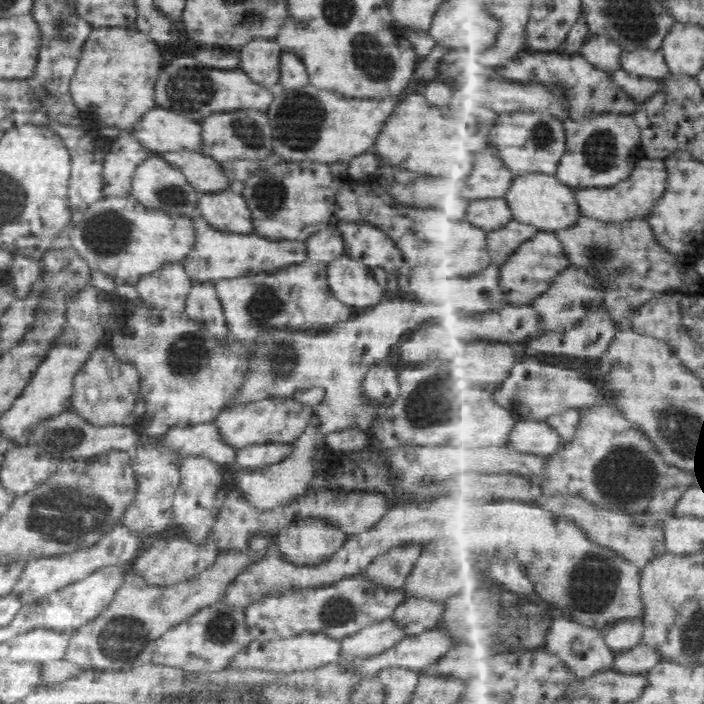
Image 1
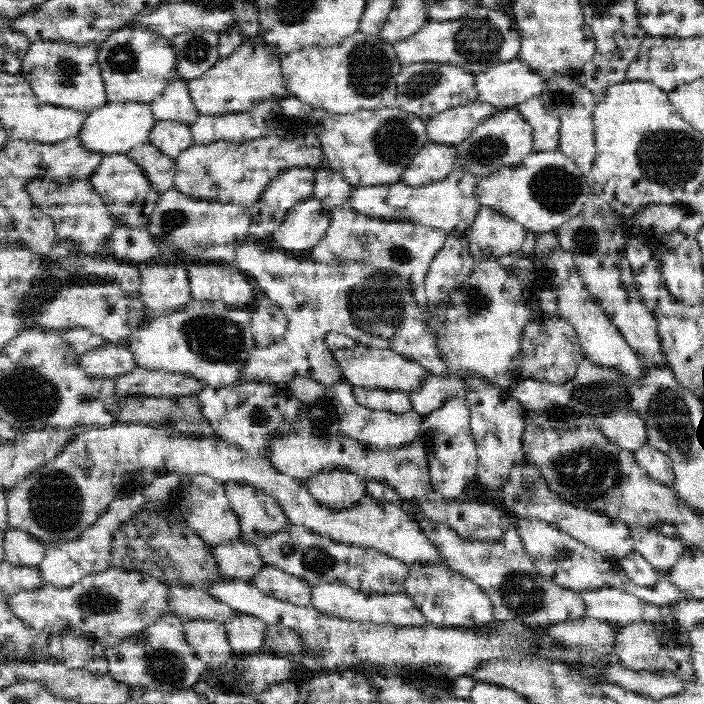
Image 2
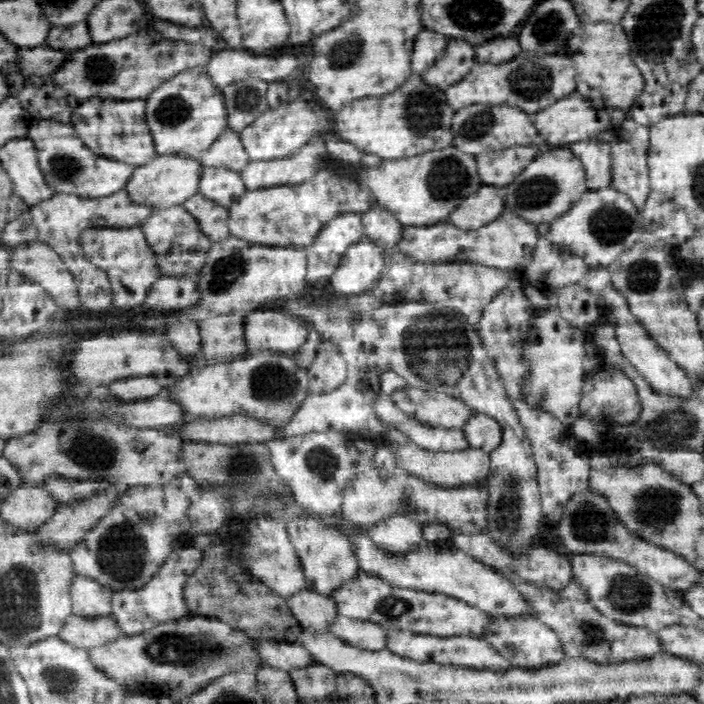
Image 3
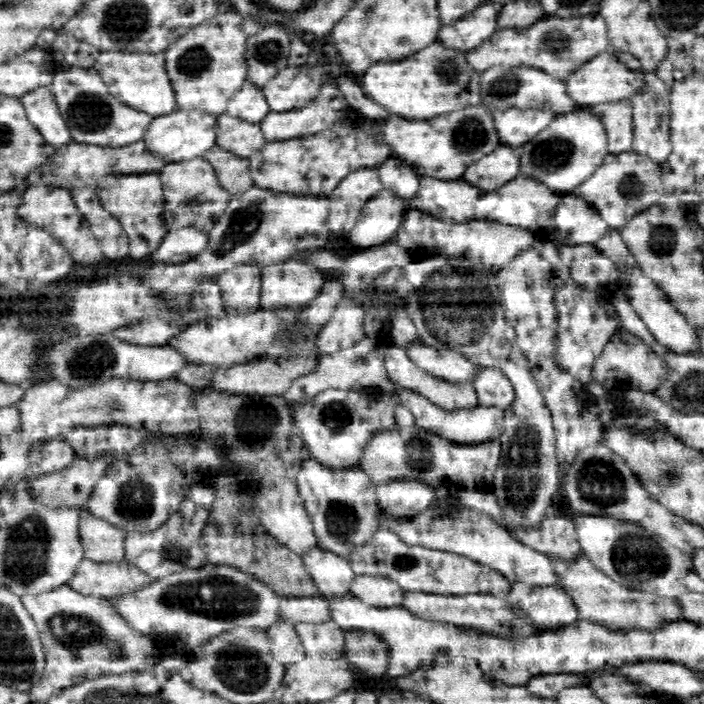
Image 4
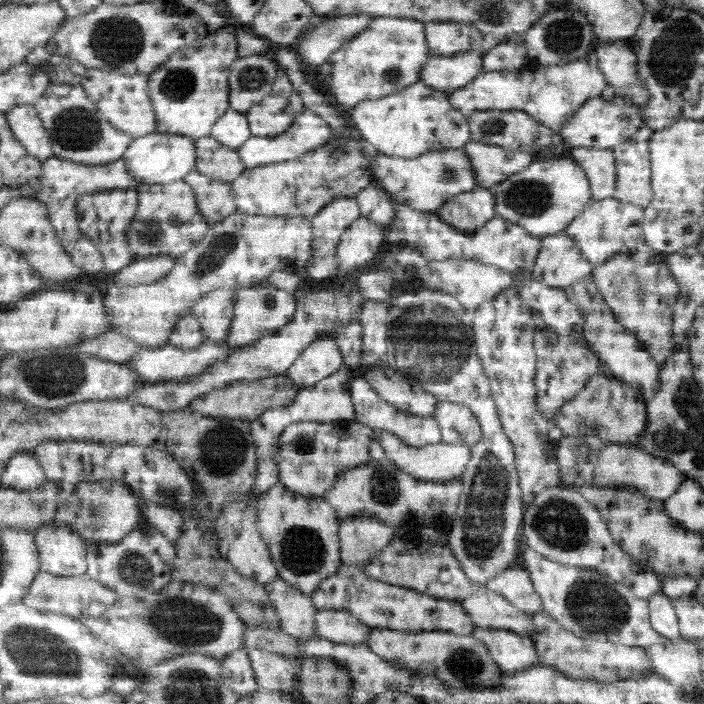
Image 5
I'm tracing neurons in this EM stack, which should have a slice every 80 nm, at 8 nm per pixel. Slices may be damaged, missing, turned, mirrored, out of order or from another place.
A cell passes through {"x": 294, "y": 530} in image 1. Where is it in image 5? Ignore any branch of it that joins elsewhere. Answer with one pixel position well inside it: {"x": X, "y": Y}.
{"x": 361, "y": 539}

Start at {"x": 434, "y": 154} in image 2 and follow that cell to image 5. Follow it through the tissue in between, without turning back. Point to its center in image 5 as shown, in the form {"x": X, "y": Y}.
{"x": 470, "y": 211}

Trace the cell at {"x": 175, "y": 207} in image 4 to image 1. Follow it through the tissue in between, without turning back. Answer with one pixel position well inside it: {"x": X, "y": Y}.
{"x": 530, "y": 269}

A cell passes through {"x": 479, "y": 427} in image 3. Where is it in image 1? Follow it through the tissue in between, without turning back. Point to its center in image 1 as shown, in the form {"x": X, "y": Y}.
{"x": 201, "y": 440}

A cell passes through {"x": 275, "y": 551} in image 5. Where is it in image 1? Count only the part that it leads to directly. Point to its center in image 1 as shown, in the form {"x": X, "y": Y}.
{"x": 390, "y": 569}

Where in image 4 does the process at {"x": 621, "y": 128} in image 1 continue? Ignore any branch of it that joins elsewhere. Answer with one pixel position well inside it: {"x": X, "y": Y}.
{"x": 140, "y": 80}

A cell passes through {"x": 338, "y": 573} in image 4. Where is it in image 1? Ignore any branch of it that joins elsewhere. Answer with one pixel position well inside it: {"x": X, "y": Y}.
{"x": 415, "y": 616}

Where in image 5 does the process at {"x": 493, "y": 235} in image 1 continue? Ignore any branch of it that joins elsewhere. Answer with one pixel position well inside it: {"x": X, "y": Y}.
{"x": 216, "y": 200}

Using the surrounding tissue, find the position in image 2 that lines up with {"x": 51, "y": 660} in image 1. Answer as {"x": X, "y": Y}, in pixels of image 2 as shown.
{"x": 592, "y": 615}

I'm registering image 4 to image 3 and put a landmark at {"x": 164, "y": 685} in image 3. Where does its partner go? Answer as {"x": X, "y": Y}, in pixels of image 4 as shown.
{"x": 172, "y": 632}

